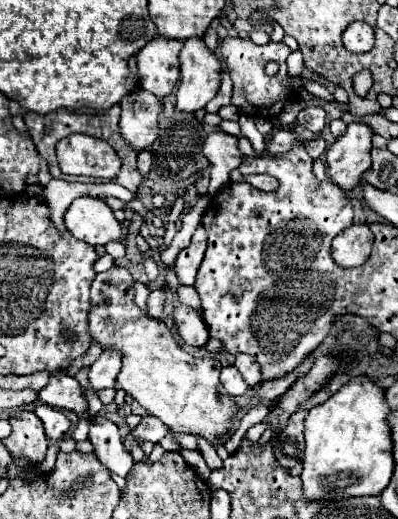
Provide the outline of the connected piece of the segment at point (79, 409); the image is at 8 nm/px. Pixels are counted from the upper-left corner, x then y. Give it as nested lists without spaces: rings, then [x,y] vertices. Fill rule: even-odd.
[[[55,370],[49,376],[47,386],[39,392],[39,400],[63,410],[73,410],[79,416],[87,414],[87,400],[75,376],[69,376],[63,370]]]

